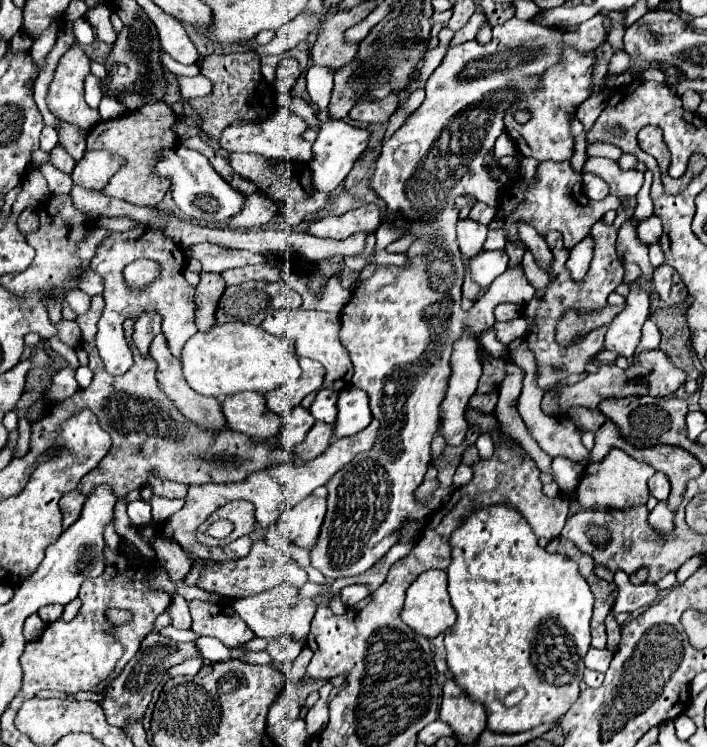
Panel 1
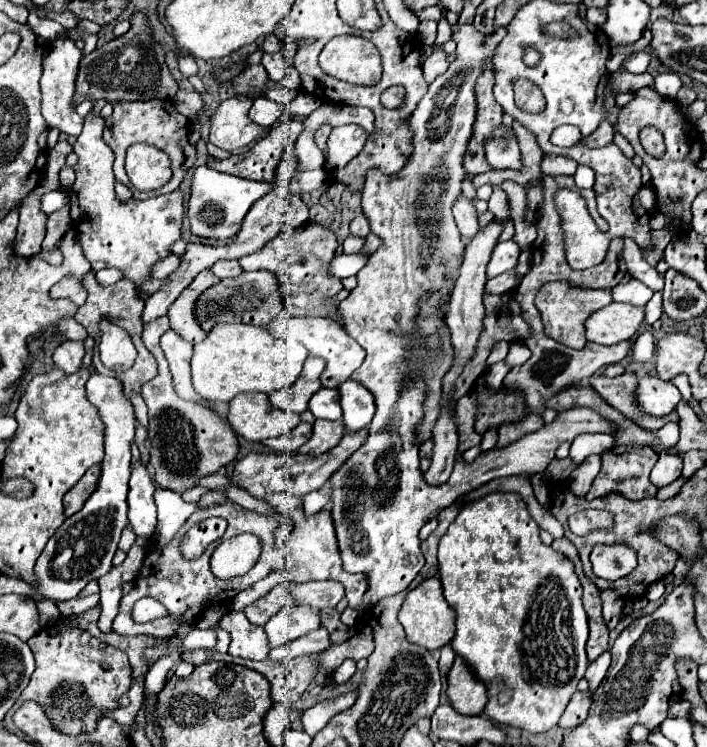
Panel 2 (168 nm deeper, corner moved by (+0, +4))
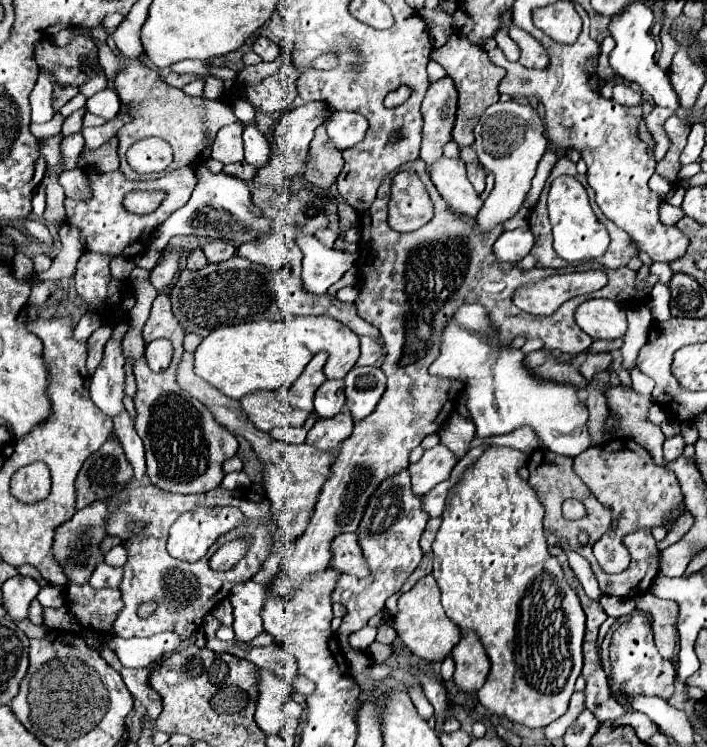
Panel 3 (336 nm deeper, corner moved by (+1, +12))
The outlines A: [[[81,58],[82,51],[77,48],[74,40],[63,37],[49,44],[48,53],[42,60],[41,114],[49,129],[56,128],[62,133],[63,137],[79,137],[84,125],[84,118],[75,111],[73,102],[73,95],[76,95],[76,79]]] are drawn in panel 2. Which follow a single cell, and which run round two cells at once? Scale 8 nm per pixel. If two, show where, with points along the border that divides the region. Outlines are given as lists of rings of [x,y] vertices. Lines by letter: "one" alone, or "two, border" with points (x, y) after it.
A: one

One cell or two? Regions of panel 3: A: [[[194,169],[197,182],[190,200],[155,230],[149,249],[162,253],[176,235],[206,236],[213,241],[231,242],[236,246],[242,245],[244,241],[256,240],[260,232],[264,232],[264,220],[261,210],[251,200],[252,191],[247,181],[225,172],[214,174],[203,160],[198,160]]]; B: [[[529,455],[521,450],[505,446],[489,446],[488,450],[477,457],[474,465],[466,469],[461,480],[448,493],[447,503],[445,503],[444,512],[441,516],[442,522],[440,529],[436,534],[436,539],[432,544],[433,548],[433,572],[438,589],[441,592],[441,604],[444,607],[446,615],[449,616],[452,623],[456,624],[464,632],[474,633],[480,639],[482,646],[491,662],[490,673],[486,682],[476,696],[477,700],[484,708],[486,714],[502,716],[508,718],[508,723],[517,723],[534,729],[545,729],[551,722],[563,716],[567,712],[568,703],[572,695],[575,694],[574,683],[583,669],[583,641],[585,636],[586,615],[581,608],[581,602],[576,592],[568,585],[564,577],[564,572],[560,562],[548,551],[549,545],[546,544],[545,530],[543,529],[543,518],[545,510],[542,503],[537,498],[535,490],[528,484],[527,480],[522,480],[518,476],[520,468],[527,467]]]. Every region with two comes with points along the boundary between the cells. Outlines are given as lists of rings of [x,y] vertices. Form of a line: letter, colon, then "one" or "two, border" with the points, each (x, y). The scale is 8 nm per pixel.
A: one
B: one

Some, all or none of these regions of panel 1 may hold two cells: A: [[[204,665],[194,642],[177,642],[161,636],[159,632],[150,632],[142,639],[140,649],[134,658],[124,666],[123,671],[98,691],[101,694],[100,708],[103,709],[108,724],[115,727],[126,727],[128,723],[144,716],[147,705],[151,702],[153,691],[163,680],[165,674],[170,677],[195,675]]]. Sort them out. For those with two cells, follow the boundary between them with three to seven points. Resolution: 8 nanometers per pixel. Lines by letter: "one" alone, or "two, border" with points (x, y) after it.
A: two, border (199, 655), (187, 657), (179, 663), (171, 665), (166, 670), (167, 672)

